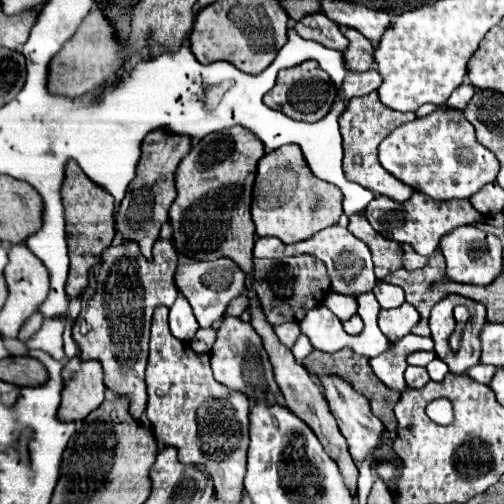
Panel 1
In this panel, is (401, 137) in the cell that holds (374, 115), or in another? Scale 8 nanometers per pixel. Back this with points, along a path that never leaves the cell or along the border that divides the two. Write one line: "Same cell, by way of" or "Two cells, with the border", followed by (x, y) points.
Two cells, with the border (415, 191), (401, 180), (394, 178), (392, 174), (380, 166), (378, 146), (396, 128), (415, 120), (417, 117)

